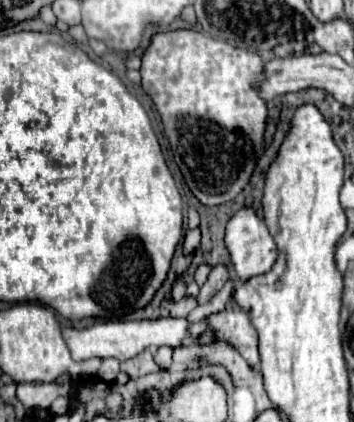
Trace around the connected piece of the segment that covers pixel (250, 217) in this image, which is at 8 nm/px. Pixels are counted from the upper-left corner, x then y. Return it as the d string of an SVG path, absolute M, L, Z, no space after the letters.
M244 207L240 209L226 225L226 247L230 251L230 259L234 265L236 275L240 277L240 281L248 281L256 275L264 275L266 271L272 269L272 265L278 259L278 247L270 235L270 231L266 229L264 221L256 217L254 209Z

